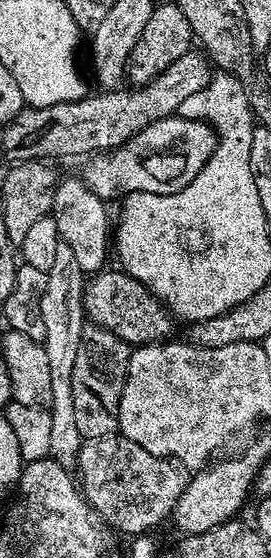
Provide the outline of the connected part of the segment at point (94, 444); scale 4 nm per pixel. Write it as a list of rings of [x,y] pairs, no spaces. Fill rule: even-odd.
[[[118,433],[107,437],[86,440],[80,449],[77,458],[77,479],[82,489],[82,494],[90,508],[108,525],[129,533],[131,537],[146,534],[159,523],[172,516],[173,509],[179,497],[186,491],[191,478],[190,468],[183,465],[179,458],[161,458],[149,453],[135,441]]]

